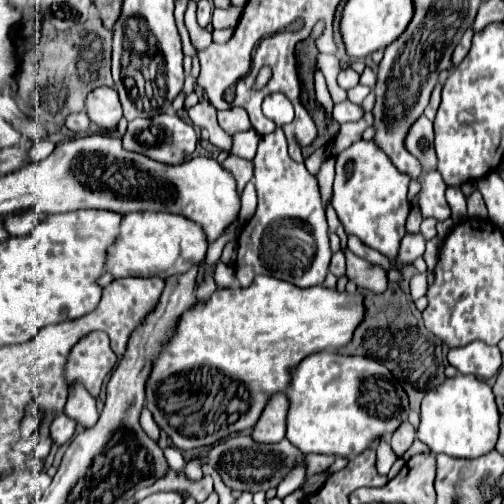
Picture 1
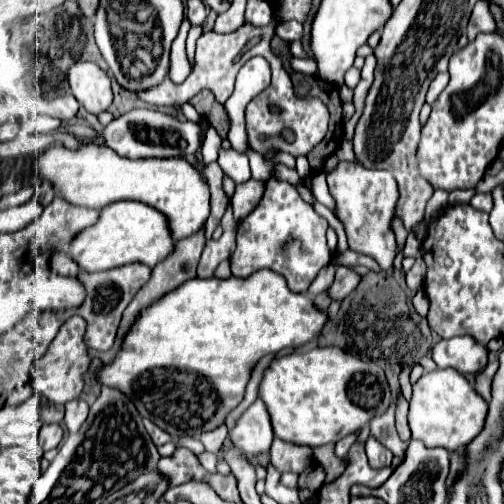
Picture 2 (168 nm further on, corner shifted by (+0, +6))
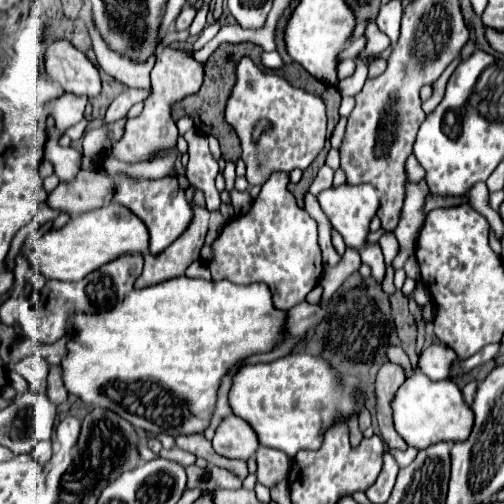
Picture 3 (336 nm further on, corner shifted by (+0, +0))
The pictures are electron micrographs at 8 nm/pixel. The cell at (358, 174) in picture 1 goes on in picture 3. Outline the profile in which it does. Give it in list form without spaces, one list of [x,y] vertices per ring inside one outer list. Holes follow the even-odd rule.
[[[342,184],[336,188],[328,188],[318,196],[318,202],[324,210],[324,214],[328,216],[330,224],[342,234],[344,242],[348,248],[358,250],[358,254],[362,256],[362,262],[368,264],[372,268],[372,276],[382,282],[384,278],[384,258],[382,258],[382,250],[378,244],[370,244],[368,242],[368,232],[370,232],[370,220],[376,216],[378,206],[380,206],[380,192],[372,186],[372,184],[358,184],[358,186],[350,186],[350,184]]]

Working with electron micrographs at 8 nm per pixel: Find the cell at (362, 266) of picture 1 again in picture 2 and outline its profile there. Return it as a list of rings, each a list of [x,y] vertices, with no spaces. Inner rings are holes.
[[[344,266],[336,268],[336,278],[328,288],[330,300],[336,302],[336,300],[342,300],[344,296],[348,296],[356,288],[356,282],[360,282],[360,276],[356,272],[352,272],[350,268],[344,268]]]

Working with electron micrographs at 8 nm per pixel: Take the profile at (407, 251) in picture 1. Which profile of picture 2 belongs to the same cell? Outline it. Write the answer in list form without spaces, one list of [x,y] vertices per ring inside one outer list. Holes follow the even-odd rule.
[[[316,174],[312,178],[312,192],[316,196],[316,200],[324,206],[328,206],[330,210],[334,210],[334,202],[332,202],[332,196],[328,194],[328,188],[326,188],[326,174]]]

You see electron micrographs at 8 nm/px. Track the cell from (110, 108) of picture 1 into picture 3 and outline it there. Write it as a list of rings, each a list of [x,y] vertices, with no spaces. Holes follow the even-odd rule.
[[[52,42],[44,54],[44,60],[48,76],[66,92],[86,98],[96,98],[100,94],[102,82],[98,68],[70,42]]]

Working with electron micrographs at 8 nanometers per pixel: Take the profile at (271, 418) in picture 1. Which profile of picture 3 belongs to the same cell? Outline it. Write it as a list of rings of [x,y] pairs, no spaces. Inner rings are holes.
[[[228,416],[218,426],[212,446],[218,454],[226,458],[236,458],[246,462],[250,456],[256,454],[260,442],[256,440],[256,432],[252,432],[252,426],[246,420]]]

